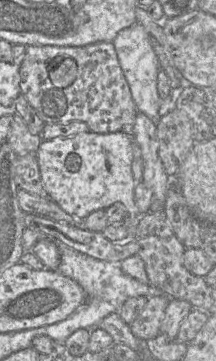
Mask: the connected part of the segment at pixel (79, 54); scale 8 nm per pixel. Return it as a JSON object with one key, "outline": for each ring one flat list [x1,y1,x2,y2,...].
{"outline":[[99,42,81,47,31,45,19,65,20,92,45,124,81,121,94,133,125,132,132,134,137,107,128,82,119,64,112,42]]}

